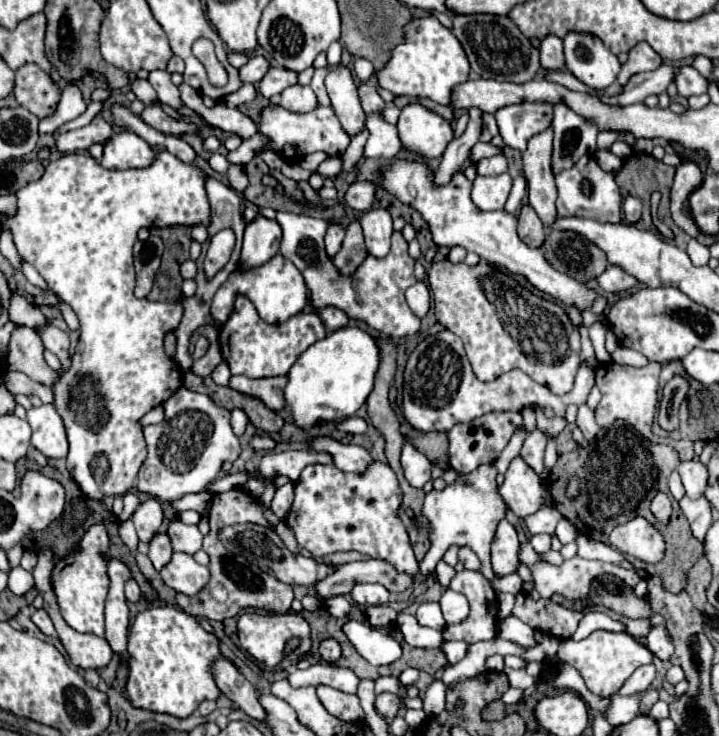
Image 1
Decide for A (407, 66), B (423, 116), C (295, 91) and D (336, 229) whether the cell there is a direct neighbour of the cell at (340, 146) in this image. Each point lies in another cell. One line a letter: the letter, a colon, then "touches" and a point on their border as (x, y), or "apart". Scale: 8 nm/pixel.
A: apart
B: apart
C: touches (297, 112)
D: apart

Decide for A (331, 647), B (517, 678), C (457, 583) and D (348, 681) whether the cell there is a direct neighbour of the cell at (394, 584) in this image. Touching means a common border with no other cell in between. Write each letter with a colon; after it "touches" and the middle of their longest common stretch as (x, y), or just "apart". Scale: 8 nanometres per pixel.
A: apart
B: apart
C: apart
D: apart

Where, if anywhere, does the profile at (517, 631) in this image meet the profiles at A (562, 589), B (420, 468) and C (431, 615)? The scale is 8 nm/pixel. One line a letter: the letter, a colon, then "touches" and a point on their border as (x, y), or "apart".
A: apart
B: apart
C: apart

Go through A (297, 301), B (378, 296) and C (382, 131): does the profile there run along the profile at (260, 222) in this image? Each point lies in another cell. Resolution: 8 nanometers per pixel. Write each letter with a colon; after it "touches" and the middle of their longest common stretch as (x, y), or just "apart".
A: touches (260, 264)
B: touches (281, 235)
C: apart

